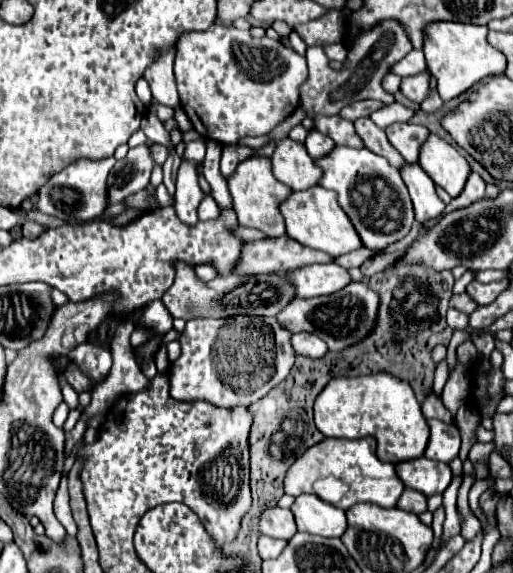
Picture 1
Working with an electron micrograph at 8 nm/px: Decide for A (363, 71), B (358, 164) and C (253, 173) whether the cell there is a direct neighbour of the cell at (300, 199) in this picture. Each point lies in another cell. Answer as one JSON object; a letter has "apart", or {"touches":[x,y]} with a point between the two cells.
{"A":"apart","B":{"touches":[345,212]},"C":{"touches":[282,214]}}

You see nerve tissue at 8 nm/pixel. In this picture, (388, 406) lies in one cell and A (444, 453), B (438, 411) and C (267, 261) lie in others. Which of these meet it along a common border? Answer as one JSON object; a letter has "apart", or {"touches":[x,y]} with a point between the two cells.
{"A":{"touches":[429,437]},"B":{"touches":[422,413]},"C":"apart"}

